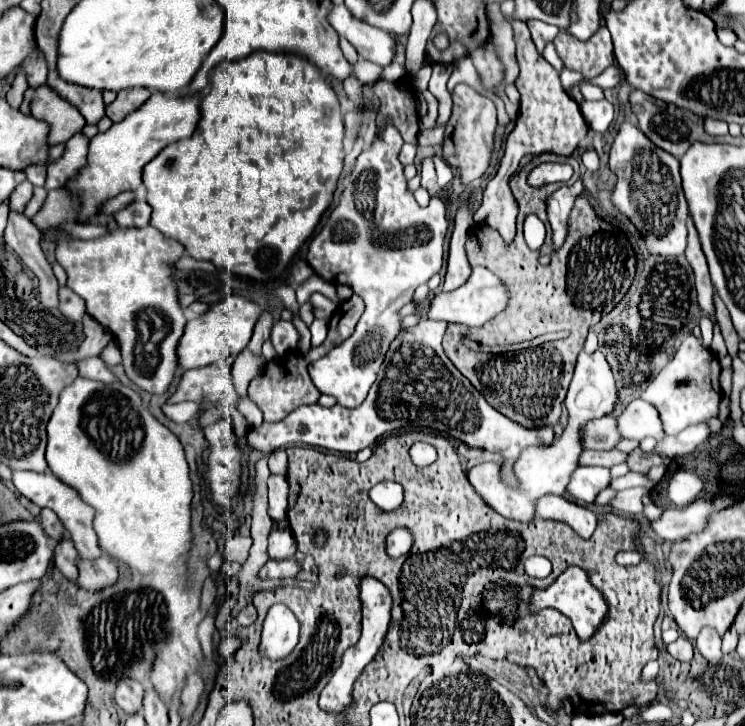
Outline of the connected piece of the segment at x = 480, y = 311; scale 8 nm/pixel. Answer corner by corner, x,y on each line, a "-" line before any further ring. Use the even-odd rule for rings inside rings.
474,267
472,277
468,279
466,285
458,287
456,291
450,291
450,293
442,291
432,299
430,309
428,309
428,317
442,319
448,323
464,323
470,327
482,327
492,317
502,313
508,307
508,301
510,301
510,295
508,295
508,289
502,283
502,279
498,279
492,271
488,271
484,267

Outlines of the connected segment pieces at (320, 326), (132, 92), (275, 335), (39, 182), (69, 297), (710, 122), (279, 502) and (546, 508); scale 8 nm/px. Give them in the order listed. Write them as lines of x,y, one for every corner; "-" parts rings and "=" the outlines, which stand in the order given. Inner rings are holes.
322,319
322,321
314,321
310,325
310,333
312,333
312,347
320,345
324,339
326,339
326,333
328,333
328,321
=
130,87
126,91
120,91
118,97
110,105
106,105
106,117
110,117
114,123
122,121
128,113
136,111
148,97
150,91
146,87
=
278,321
272,327
272,345
280,357
294,351
298,341
300,341
300,333
290,321
=
44,165
26,167
26,175
34,187
44,187
44,183
46,183
46,167
=
64,285
64,287
60,287
58,289
58,309
68,317
68,319
74,319
74,321
80,321
82,319
82,315
84,315
84,311
86,311
86,307
84,307
84,301
68,287
68,285
=
706,117
704,129
709,135
726,135
726,133
728,133
728,123
722,121
722,119
=
284,475
268,479
268,515
272,521
284,521
288,511
288,483
=
546,495
544,499
538,499
536,517
568,523
584,539
590,539
596,529
596,515
562,495

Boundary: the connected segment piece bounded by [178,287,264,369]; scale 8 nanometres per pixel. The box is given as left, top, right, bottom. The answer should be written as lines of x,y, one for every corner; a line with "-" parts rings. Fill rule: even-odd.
226,287
225,290
228,290
228,294
217,303
210,305
204,315
190,319
186,323
184,337
180,339
180,347
178,347
180,367
194,369
194,367
220,363
228,357
240,355
246,349
246,345
252,337
254,325
258,323
264,307
260,303
254,303
243,296
233,294
229,287

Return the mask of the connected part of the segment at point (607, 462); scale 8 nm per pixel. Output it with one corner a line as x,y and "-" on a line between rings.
610,449
610,451
584,451
580,455
580,465
600,465
600,467
614,467
618,463
624,463
628,459
628,453

